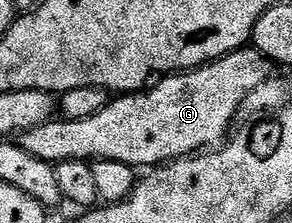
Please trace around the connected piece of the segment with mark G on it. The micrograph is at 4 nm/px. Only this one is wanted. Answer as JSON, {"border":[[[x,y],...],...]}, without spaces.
{"border":[[[256,49],[235,50],[233,54],[215,58],[197,70],[161,77],[156,87],[153,85],[143,92],[129,92],[113,97],[102,108],[102,112],[94,112],[94,116],[86,116],[86,120],[64,118],[23,131],[19,135],[18,144],[26,152],[30,152],[30,156],[38,156],[38,160],[53,164],[66,160],[114,160],[133,168],[156,168],[161,164],[175,162],[178,158],[195,156],[223,143],[233,129],[232,117],[239,112],[240,105],[271,76],[272,70],[274,71],[273,63],[261,56]]]}

